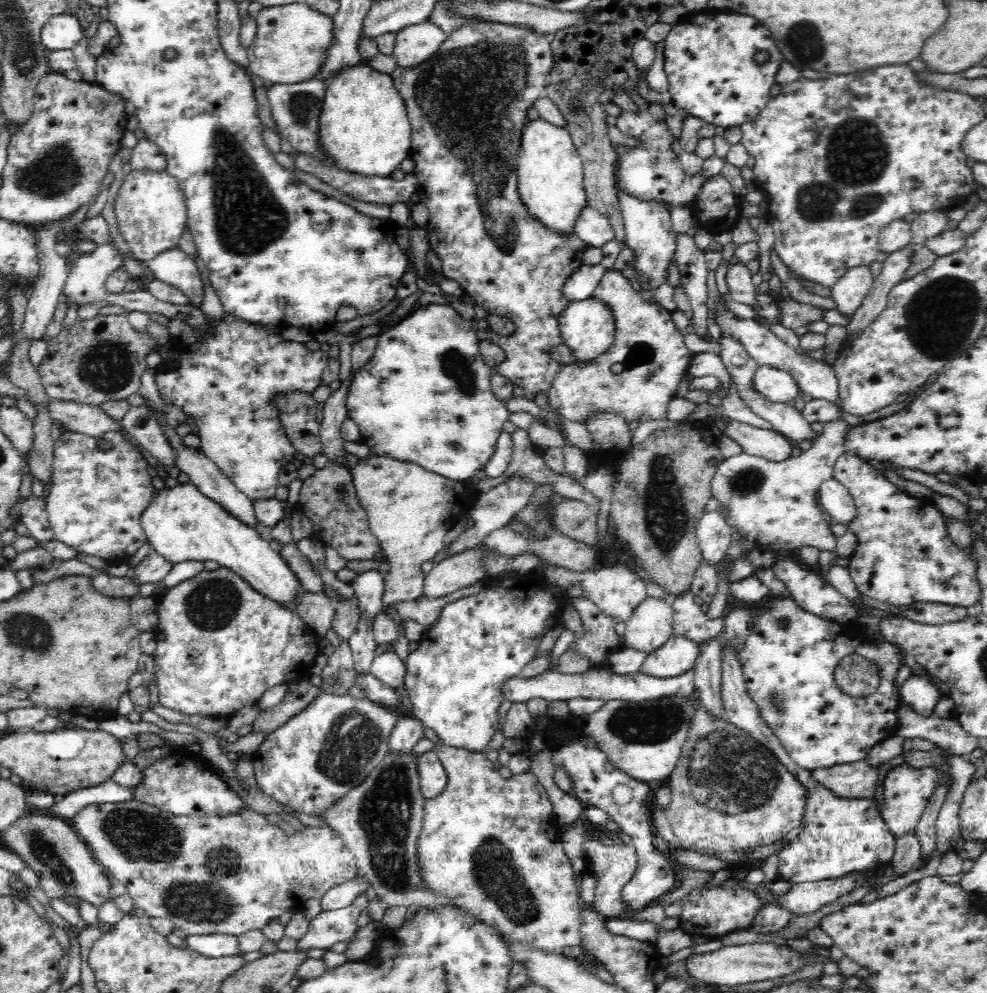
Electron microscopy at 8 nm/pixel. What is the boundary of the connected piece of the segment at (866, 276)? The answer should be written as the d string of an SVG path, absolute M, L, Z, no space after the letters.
M867 266L852 267L846 271L846 274L836 281L836 284L830 288L830 298L834 301L834 310L844 315L846 319L849 318L858 310L858 307L862 304L863 298L868 294L874 282L875 277L870 273Z

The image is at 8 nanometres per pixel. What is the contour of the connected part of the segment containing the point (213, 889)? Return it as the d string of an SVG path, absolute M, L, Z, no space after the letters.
M132 799L118 804L90 804L82 808L78 814L68 820L74 833L77 833L82 842L86 843L88 850L92 853L94 860L97 860L103 870L108 872L108 876L114 882L126 884L127 893L133 900L133 905L143 911L144 915L152 918L168 918L173 926L181 928L188 935L209 935L220 934L240 936L248 930L261 930L264 924L272 918L278 918L284 912L301 912L304 903L309 898L321 898L322 894L328 892L330 888L338 886L343 882L354 879L359 870L353 852L347 847L342 837L331 827L305 827L302 832L296 832L293 836L288 836L285 832L268 822L264 815L260 815L254 810L246 810L242 814L230 814L219 818L218 816L172 816L170 812L164 812Z

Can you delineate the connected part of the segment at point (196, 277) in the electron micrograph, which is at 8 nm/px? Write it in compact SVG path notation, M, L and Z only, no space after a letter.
M180 247L161 252L152 260L145 261L156 280L175 286L182 291L192 304L198 306L202 302L202 278L194 263L194 258L186 254Z

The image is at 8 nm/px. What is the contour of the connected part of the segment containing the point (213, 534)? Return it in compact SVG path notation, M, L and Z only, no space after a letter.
M192 483L165 488L155 494L142 513L141 525L153 550L172 565L190 560L202 564L205 561L217 562L220 567L236 572L265 598L296 613L304 590L284 558L261 538L255 528L237 516L231 516L221 504L204 496Z

